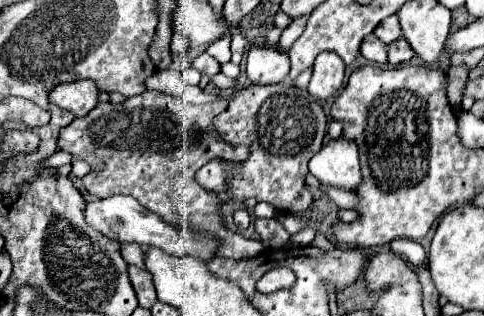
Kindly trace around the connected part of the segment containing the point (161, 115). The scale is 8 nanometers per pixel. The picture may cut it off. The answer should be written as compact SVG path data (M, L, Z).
M149 90L143 96L125 98L121 104L111 102L99 102L87 116L75 118L65 130L61 130L59 136L59 150L73 154L75 158L85 160L91 166L91 172L81 178L85 190L97 198L109 198L115 194L133 196L143 208L149 212L159 214L159 218L165 224L173 226L191 226L193 230L209 232L219 242L217 256L235 260L248 259L257 256L265 250L260 241L243 238L241 234L235 234L225 228L223 216L221 216L221 198L215 192L209 192L201 188L195 182L195 172L215 160L215 158L227 158L227 160L245 160L249 156L249 148L245 146L233 146L221 140L221 134L213 128L215 116L225 112L229 100L225 96L217 96L213 102L207 104L187 104L185 100L179 100L171 94Z

